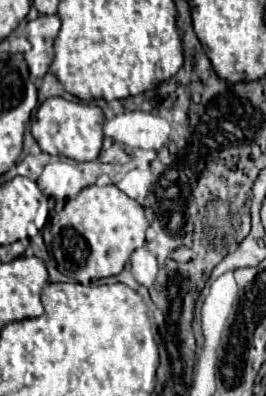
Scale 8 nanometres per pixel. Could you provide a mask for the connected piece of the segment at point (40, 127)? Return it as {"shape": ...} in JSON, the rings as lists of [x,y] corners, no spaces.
{"shape":[[[52,97],[52,99],[46,99],[38,107],[38,111],[30,123],[30,129],[32,129],[32,137],[38,141],[38,145],[44,153],[64,155],[74,161],[94,161],[94,159],[98,159],[100,149],[102,149],[104,121],[106,119],[98,105]]]}

